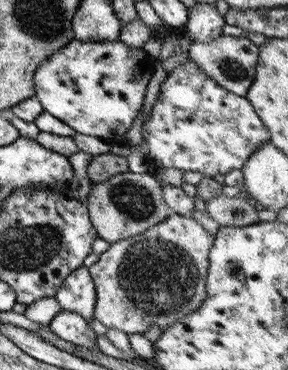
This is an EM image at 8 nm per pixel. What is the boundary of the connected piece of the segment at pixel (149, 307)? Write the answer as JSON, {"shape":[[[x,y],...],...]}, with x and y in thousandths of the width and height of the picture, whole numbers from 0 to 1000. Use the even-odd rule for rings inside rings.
{"shape":[[[587,578],[573,595],[507,624],[385,657],[340,689],[340,703],[306,722],[330,781],[319,859],[368,886],[420,892],[444,905],[497,900],[524,881],[545,881],[566,895],[625,859],[677,843],[712,808],[708,765],[740,641],[656,584]]]}

